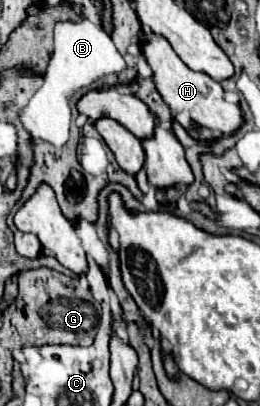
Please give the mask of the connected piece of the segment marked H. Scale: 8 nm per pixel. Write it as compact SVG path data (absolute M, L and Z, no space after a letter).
M142 33L140 35L140 49L146 59L146 63L152 69L152 79L156 85L156 91L164 99L164 103L174 111L174 113L184 113L192 121L196 121L200 127L206 127L214 133L220 135L230 135L242 125L240 117L240 107L234 103L226 103L222 97L222 87L218 81L208 77L206 73L192 71L170 47L166 37L156 35L156 33Z

